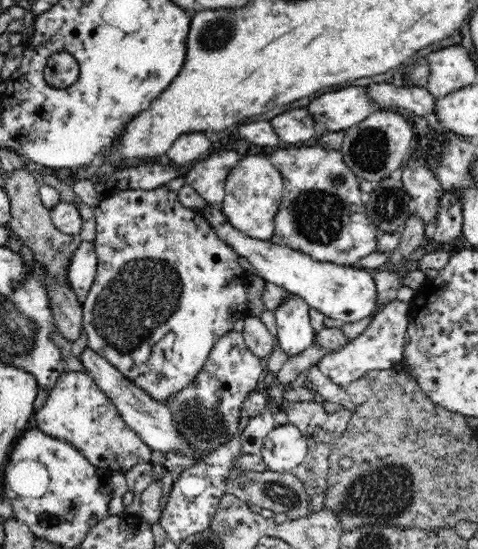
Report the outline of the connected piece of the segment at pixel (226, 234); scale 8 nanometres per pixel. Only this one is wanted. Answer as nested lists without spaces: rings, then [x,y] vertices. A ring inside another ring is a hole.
[[[207,207],[202,214],[215,228],[217,235],[232,247],[239,255],[248,259],[256,269],[256,273],[265,283],[295,294],[310,307],[341,324],[352,324],[371,315],[377,304],[377,289],[373,281],[373,272],[361,267],[342,266],[333,262],[314,260],[310,255],[295,251],[281,243],[273,244],[270,240],[253,239],[234,228],[221,212],[221,209]]]

